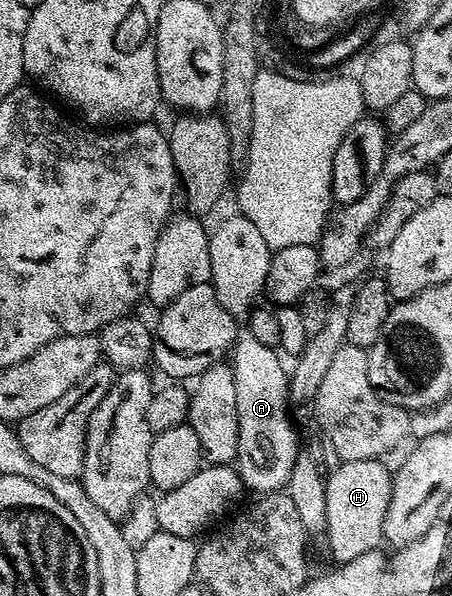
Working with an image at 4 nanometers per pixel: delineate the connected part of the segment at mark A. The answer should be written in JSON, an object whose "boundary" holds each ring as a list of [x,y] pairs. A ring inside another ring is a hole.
{"boundary":[[[247,326],[238,327],[237,340],[231,349],[231,367],[235,374],[235,402],[239,418],[236,469],[244,489],[268,494],[284,489],[294,463],[301,454],[299,438],[289,416],[288,371],[281,366],[278,351],[252,337]]]}

